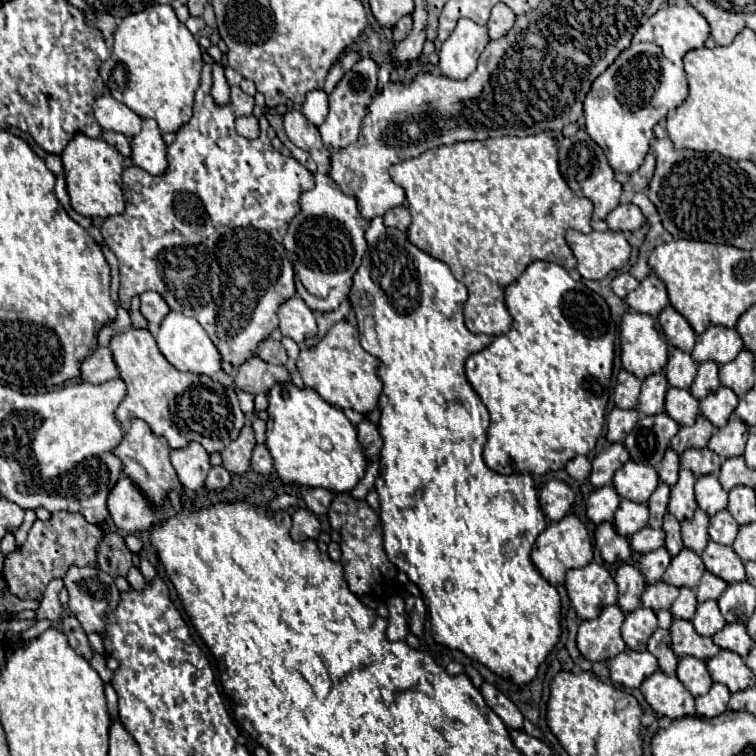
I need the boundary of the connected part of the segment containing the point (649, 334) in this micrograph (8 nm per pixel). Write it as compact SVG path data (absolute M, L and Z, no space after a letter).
M626 311L620 325L622 367L644 379L666 367L668 343L656 329L656 319L638 311Z

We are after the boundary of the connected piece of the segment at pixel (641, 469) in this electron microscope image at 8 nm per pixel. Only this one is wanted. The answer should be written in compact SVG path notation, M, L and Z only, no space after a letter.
M636 461L624 463L624 467L620 467L614 475L614 489L618 491L618 495L636 503L646 503L656 485L658 485L656 469Z

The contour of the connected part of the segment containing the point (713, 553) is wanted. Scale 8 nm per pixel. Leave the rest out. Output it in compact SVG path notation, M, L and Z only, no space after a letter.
M710 541L702 553L702 561L710 573L718 575L726 583L738 583L746 579L744 563L730 545L720 545Z

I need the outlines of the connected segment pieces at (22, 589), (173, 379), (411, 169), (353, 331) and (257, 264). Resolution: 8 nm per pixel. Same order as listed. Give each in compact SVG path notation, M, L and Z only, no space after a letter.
M58 511L52 513L48 521L36 519L32 529L28 531L28 537L22 547L6 555L4 561L4 579L8 585L8 591L14 593L20 599L42 599L42 593L46 585L62 577L68 567L78 565L78 567L96 567L96 545L102 539L102 531L98 525L90 525L82 515L70 513L70 511Z
M130 329L124 335L114 337L110 349L120 377L128 385L126 397L114 413L122 425L132 419L142 419L148 423L150 431L164 437L172 449L188 447L188 443L198 441L210 455L222 451L226 443L232 443L232 439L244 429L246 415L238 405L236 393L206 375L192 375L174 369L160 353L150 331Z
M548 133L530 137L494 137L430 149L414 159L392 165L390 175L406 193L406 205L412 215L408 239L420 251L444 261L452 275L466 285L468 301L464 305L464 319L472 333L490 337L504 335L512 323L512 317L504 307L504 287L514 283L534 261L550 261L568 271L574 269L576 257L566 245L564 235L568 229L580 233L592 231L592 201L572 193L562 179L558 171L558 149Z
M346 319L330 327L326 337L318 341L314 347L310 347L308 351L300 351L296 367L302 375L304 385L308 389L314 389L326 403L334 407L354 409L366 415L378 403L378 397L382 391L380 379L376 377L378 359L362 349L358 329L352 327Z
M204 63L204 69L202 69L202 83L196 91L196 99L194 99L194 115L192 119L182 125L176 133L176 141L168 147L168 169L166 173L154 177L150 175L148 171L140 169L140 167L128 167L122 175L122 181L124 181L124 199L126 199L126 211L118 217L108 217L102 225L102 237L106 241L106 245L112 249L112 253L118 257L118 263L120 263L120 289L118 289L118 303L122 309L128 311L128 303L132 297L144 293L144 291L156 291L164 297L164 301L168 303L168 307L172 311L178 311L178 313L184 313L188 317L194 317L202 327L204 331L208 333L208 337L212 339L212 343L218 347L220 355L224 361L228 361L230 365L242 365L248 357L252 357L256 353L256 345L264 339L270 337L270 333L278 327L278 319L276 319L276 309L282 301L290 299L296 289L294 289L294 271L292 271L292 263L288 261L286 257L286 249L282 245L282 239L286 235L286 229L288 229L288 223L292 221L292 217L300 211L300 205L298 205L298 199L304 191L312 189L316 183L314 183L314 175L302 165L298 163L294 157L282 157L270 143L266 131L268 131L268 121L266 117L260 117L260 137L254 139L254 141L248 141L244 137L240 137L236 131L234 131L234 119L240 117L240 115L252 115L252 109L254 109L254 97L252 95L246 95L240 87L232 87L232 99L230 99L230 105L228 107L218 107L212 97L210 97L210 87L212 87L212 65L210 63Z

